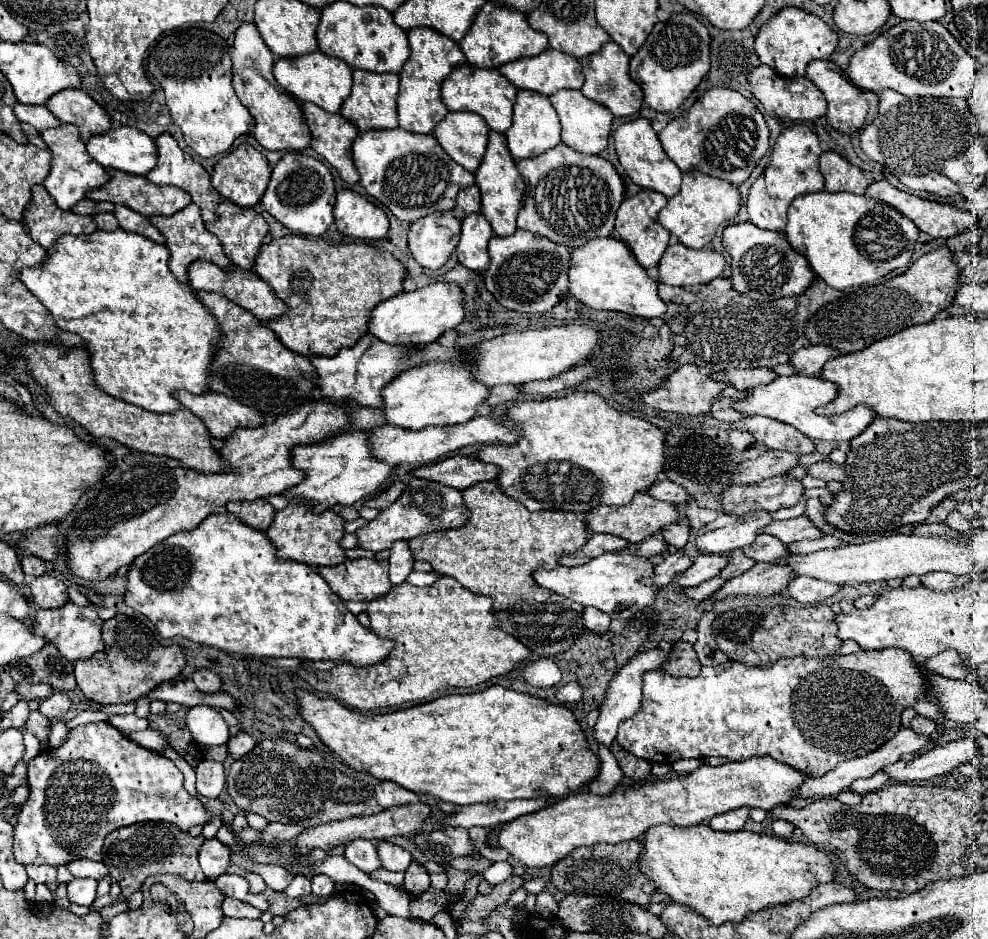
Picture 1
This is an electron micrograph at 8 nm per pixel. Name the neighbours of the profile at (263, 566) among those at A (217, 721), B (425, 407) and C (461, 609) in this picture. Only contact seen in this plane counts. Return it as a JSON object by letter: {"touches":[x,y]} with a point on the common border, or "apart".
{"A":"apart","B":"apart","C":{"touches":[378,661]}}

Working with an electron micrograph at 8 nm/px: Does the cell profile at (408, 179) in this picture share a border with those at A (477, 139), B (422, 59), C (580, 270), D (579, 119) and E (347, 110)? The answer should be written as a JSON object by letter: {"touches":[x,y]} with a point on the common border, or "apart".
{"A":{"touches":[449,155]},"B":{"touches":[414,131]},"C":"apart","D":"apart","E":{"touches":[378,128]}}

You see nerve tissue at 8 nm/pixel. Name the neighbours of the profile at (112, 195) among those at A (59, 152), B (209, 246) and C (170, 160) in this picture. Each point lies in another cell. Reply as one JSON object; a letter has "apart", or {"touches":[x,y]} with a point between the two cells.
{"A":{"touches":[100,185]},"B":{"touches":[172,213]},"C":{"touches":[171,185]}}

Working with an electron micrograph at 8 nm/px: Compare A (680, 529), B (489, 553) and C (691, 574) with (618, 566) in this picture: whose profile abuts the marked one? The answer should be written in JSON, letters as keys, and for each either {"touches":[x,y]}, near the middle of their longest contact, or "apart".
{"A":"apart","B":{"touches":[551,590]},"C":"apart"}

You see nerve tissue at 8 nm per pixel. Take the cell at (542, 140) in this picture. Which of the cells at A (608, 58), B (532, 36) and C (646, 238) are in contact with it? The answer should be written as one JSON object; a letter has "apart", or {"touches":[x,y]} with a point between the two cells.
{"A":"apart","B":"apart","C":"apart"}

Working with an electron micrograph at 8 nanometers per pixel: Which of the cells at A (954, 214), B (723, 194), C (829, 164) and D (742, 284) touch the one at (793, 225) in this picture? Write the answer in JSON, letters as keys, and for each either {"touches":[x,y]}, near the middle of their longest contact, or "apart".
{"A":{"touches":[892,207]},"B":"apart","C":{"touches":[844,191]},"D":{"touches":[799,253]}}

